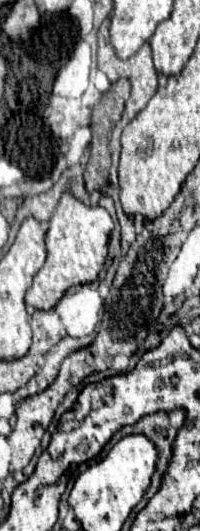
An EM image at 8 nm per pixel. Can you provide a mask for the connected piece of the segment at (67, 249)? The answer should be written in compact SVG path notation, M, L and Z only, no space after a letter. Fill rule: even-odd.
M64 191L54 215L46 229L48 257L44 267L34 275L32 285L26 293L26 303L34 309L52 309L72 285L92 283L104 267L108 255L108 239L114 229L114 221L104 207L88 207L76 199L70 191Z

